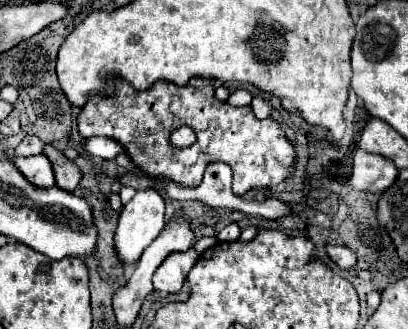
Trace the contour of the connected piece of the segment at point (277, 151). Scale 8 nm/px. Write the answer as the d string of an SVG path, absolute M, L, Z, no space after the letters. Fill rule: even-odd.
M118 79L114 97L92 97L82 107L78 131L82 137L102 135L118 141L138 169L188 187L200 185L204 169L210 163L228 163L234 173L234 195L278 185L292 177L296 167L296 149L286 139L280 125L274 119L258 119L252 107L230 107L228 103L216 101L214 81L208 79L192 79L188 87L156 81L146 91L136 91L126 81ZM180 125L196 133L196 143L186 149L170 145L170 135Z

